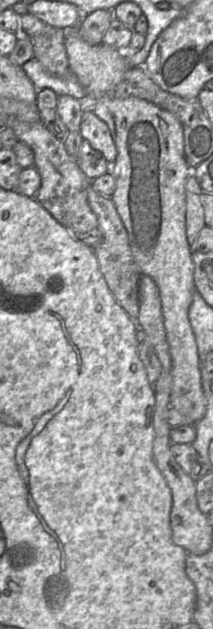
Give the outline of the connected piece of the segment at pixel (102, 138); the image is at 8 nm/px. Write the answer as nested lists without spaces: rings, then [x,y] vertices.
[[[90,106],[84,107],[80,133],[95,150],[99,150],[106,160],[113,164],[117,158],[117,148],[108,125],[100,119]]]

